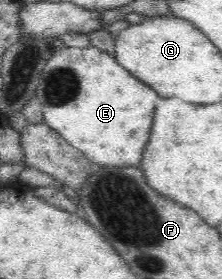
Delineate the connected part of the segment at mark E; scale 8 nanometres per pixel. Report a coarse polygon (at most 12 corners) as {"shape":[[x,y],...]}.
{"shape":[[95,46],[55,51],[35,96],[89,161],[141,163],[160,95]]}

